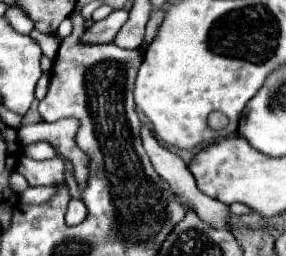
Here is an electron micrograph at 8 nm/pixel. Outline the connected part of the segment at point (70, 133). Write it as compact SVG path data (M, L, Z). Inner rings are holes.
M59 119L55 123L35 123L35 125L23 125L17 135L19 143L28 145L37 141L49 141L53 143L59 153L73 165L75 181L79 189L83 191L87 187L89 175L83 175L87 171L87 155L77 147L75 135L79 131L77 119Z

